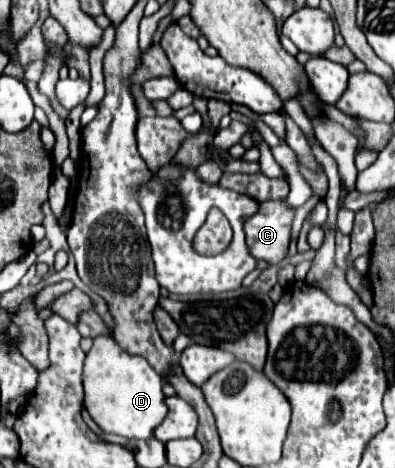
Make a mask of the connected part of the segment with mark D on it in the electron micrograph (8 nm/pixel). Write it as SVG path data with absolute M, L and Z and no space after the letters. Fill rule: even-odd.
M111 335L93 339L93 347L85 357L83 385L85 407L105 433L115 433L125 439L151 439L167 415L165 395L161 391L163 377L145 359L117 347Z

